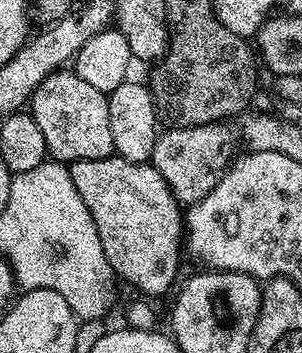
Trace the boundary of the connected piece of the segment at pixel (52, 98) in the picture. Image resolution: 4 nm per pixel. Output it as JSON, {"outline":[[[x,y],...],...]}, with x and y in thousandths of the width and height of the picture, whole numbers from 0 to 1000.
{"outline":[[[199,195],[149,218],[96,283],[96,323],[149,385],[159,442],[212,467],[381,436],[358,272],[308,252],[245,198]]]}

